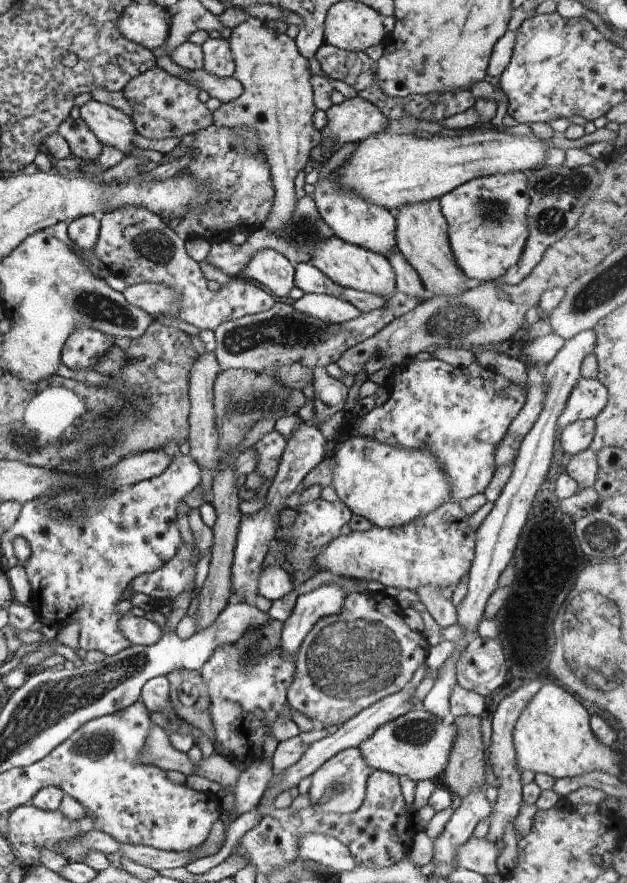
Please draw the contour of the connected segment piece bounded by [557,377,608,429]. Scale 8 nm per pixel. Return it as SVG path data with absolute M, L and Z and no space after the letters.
M581 377L559 416L557 429L563 429L575 420L594 419L599 412L602 412L607 400L607 388L600 380Z

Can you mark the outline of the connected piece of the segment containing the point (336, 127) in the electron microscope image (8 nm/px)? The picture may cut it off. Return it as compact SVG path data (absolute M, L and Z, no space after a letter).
M358 95L332 105L326 116L327 124L320 131L321 138L322 142L327 139L331 141L334 152L346 142L359 143L370 135L384 132L390 122L375 104Z

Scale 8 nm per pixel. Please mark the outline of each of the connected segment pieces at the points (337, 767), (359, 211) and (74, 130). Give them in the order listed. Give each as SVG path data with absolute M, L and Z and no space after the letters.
M348 747L338 751L311 774L309 794L312 804L324 812L354 812L364 800L367 780L372 771L373 768L366 762L358 747Z
M334 170L323 180L318 180L314 184L315 192L312 196L320 216L333 230L334 236L385 257L388 257L392 251L398 250L393 214L387 208L373 205L356 193L342 189L337 176L338 172Z
M68 117L58 127L57 133L69 144L71 154L83 160L98 160L103 144L82 120Z

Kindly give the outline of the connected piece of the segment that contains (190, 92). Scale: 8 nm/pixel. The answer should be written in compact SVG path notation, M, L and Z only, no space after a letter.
M158 66L135 76L123 88L123 92L133 108L132 120L136 130L146 138L154 140L176 137L181 139L185 134L193 134L213 123L213 112L206 103L198 99L199 88L166 72Z

